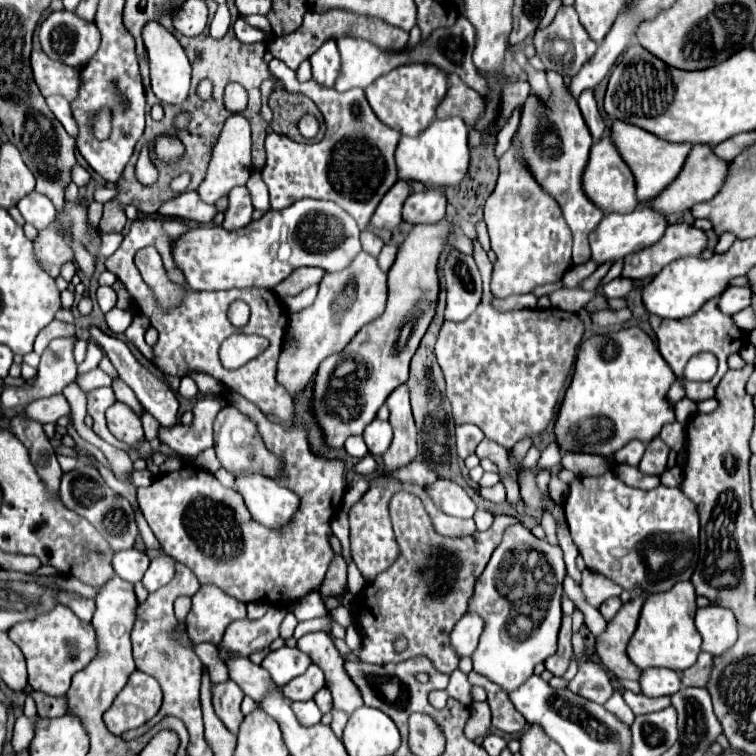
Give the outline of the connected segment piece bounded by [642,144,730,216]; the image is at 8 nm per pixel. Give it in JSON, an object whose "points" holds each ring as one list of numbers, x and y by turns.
{"points":[[702,144,692,146,692,150,688,154,688,162,684,162,684,170,680,170,680,174,676,176,676,182,672,182,672,186,668,186,668,190,664,190,664,194,658,194,656,198,652,198,652,202,646,202,642,206,652,206,654,210,660,210,666,216,670,216,670,214,686,212,698,202,712,200,714,194,724,184,724,178,728,174,728,164,730,162,724,162,718,156,714,156,710,146,706,146,706,144,704,146]]}

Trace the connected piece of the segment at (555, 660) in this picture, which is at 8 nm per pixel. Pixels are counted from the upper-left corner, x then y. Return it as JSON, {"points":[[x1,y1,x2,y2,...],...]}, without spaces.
{"points":[[562,616,562,628,558,634,558,650,554,656,546,658,546,668,554,674,554,676,564,676,564,672,568,670,568,662,572,658,572,616]]}

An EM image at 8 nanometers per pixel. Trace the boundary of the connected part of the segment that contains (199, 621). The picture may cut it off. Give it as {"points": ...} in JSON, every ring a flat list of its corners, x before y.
{"points":[[206,584,206,586,200,586,196,596,192,596,192,610,186,616,186,630,188,630,188,636,190,636,190,640,194,644,210,642,218,645,227,626,234,620,244,618,244,616,246,616,246,604,244,602,224,594,216,586,208,586]]}

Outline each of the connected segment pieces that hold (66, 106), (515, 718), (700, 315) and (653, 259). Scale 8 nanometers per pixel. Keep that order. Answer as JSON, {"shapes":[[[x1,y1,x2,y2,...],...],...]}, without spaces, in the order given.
{"shapes":[[[52,96,52,98,46,98,46,102,48,102,50,110,54,112,54,116,62,122,66,132,70,136,76,136,76,124,74,124,74,118,72,118,72,112,70,112,70,104,66,102,66,98]],[[474,670,468,674,468,682,472,686,482,686,486,690,488,704,492,712,491,724,494,728,498,728,502,732,508,732,508,734,516,734,516,732,524,730,524,726,526,726,524,716,512,706,510,696,500,686,492,684,484,676,476,674]],[[712,298,708,300,696,314,688,316,688,318,680,318,680,320,672,320,672,318,656,318,654,314,650,314,650,326,652,330,656,332,656,338,658,338,658,350,660,354,664,356,664,360,668,362,668,366,672,368,672,372,676,376,682,374,686,362,698,354,698,352,712,352,716,358,718,358,718,372,716,376,710,380,710,382,684,382,684,388,686,388,686,396,694,402,698,400,706,400,706,398,714,398,714,390,720,382,720,378,726,374,728,370,728,364,726,364,726,358,732,354,732,352,738,352,738,348,742,344,746,344,746,336,740,328,734,326,732,318,722,314,718,310,718,298]],[[686,222,668,224,664,238,624,258,622,276,632,280,656,276,672,260,678,260,684,256,700,256,704,248,706,248,706,234,702,230]]]}

